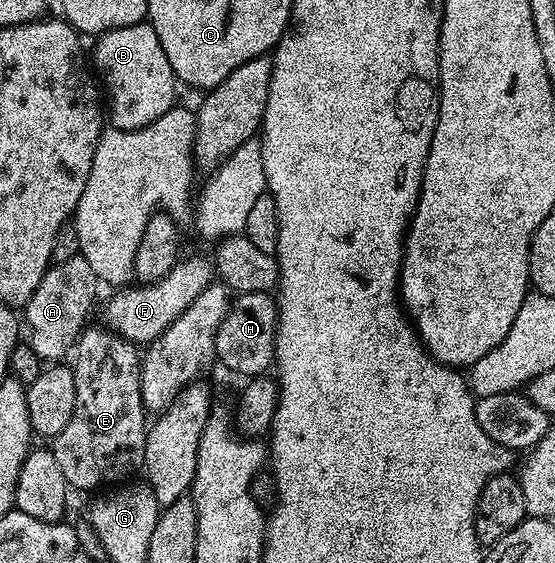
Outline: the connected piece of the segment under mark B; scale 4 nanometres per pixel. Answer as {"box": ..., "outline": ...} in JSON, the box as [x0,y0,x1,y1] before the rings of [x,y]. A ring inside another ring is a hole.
{"box":[91,21,177,131],"outline":[[[144,21],[135,23],[133,26],[105,31],[96,38],[94,43],[96,43],[95,51],[91,53],[91,57],[105,92],[106,104],[107,101],[109,103],[107,104],[107,119],[110,126],[122,131],[141,129],[163,116],[176,104],[174,89],[177,88],[177,80],[150,22]]]}

